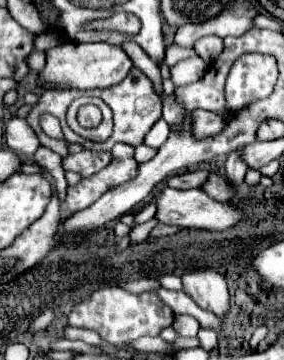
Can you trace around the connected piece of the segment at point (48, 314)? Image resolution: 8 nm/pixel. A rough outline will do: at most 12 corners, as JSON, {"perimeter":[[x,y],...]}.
{"perimeter":[[46,309],[31,323],[27,332],[35,334],[46,329],[55,318]]}

